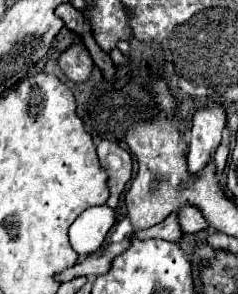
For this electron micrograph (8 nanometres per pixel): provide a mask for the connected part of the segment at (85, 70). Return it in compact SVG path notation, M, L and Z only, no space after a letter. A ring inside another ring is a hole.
M79 41L69 51L65 51L59 57L59 65L65 71L67 79L73 81L73 83L87 81L89 75L91 75L91 69L93 69L93 61L91 61L87 49L83 47L83 41Z

